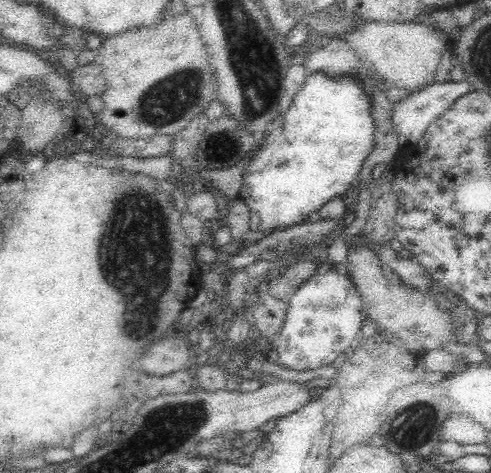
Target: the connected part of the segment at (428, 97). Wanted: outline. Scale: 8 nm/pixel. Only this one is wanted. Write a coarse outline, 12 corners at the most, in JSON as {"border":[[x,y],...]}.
{"border":[[468,82],[436,83],[401,94],[393,103],[399,144],[418,142],[455,100]]}

